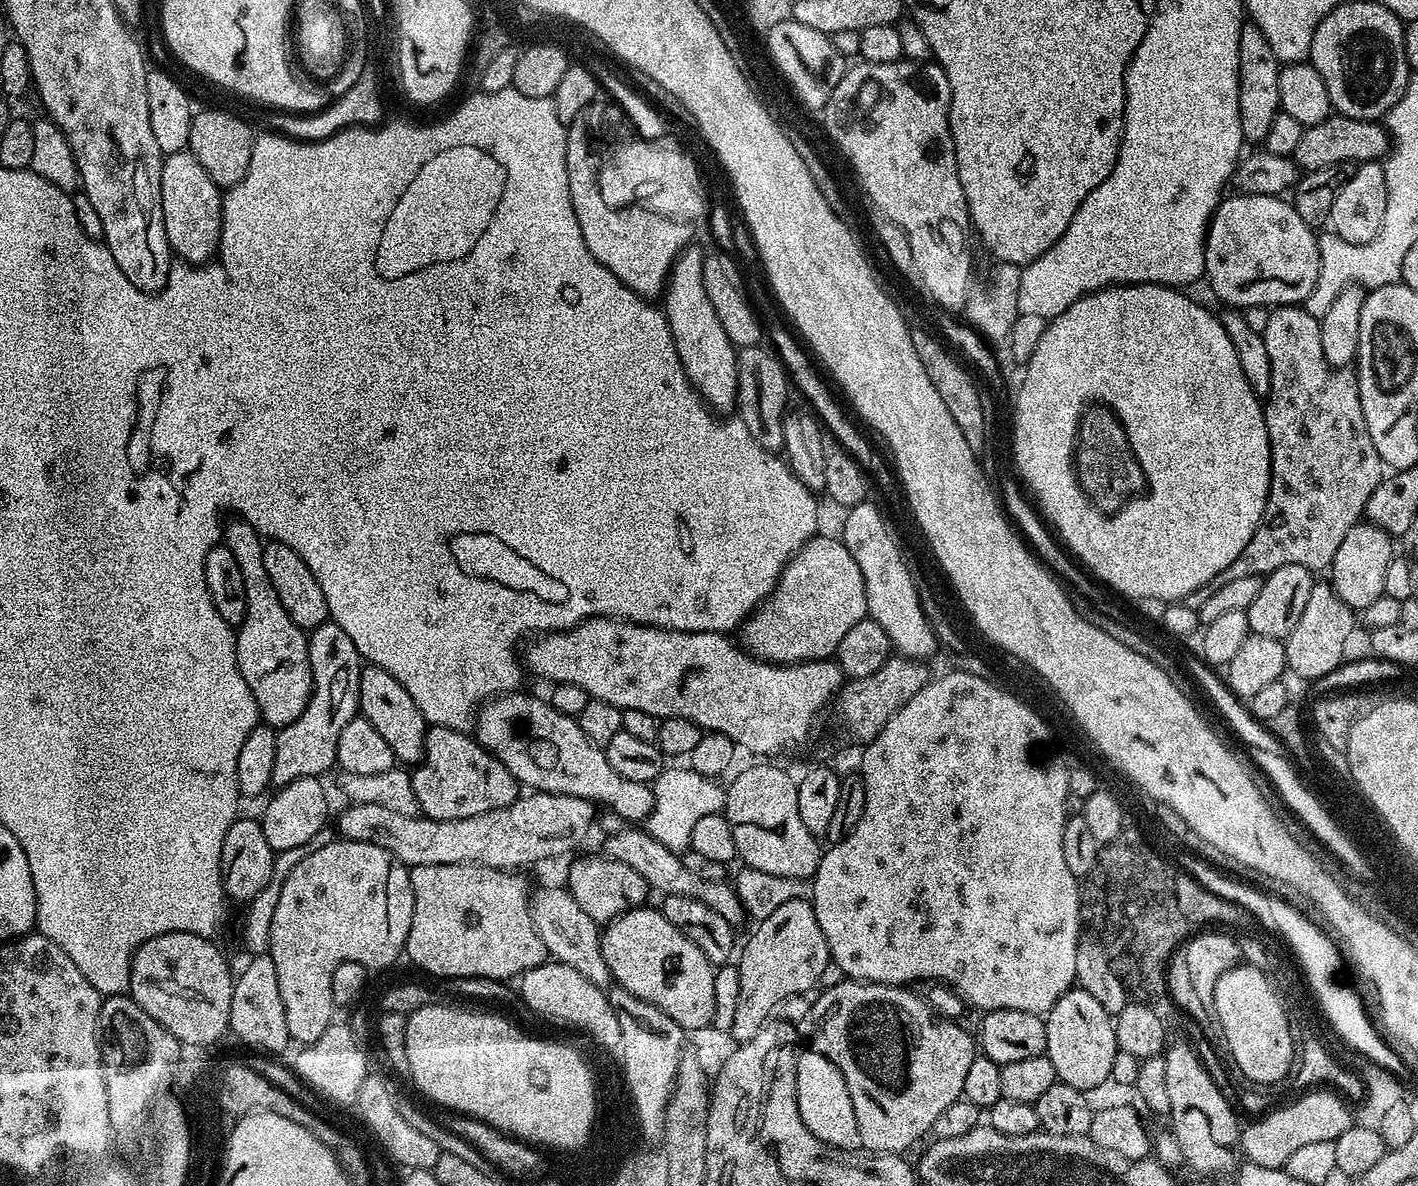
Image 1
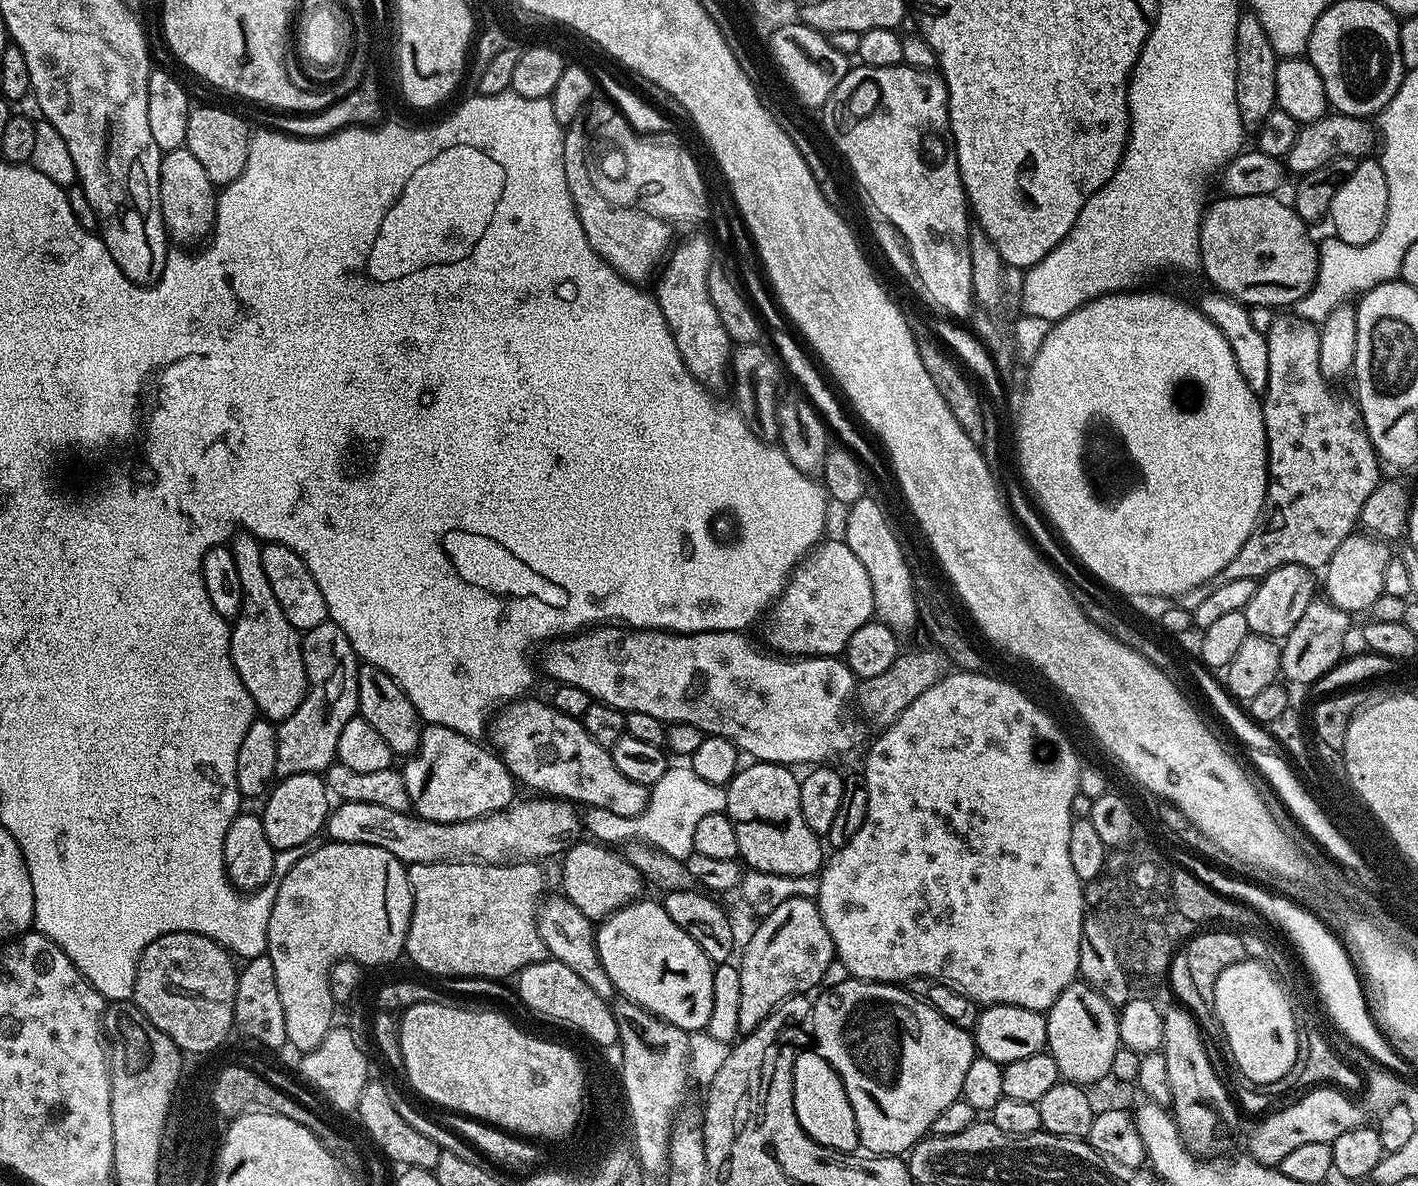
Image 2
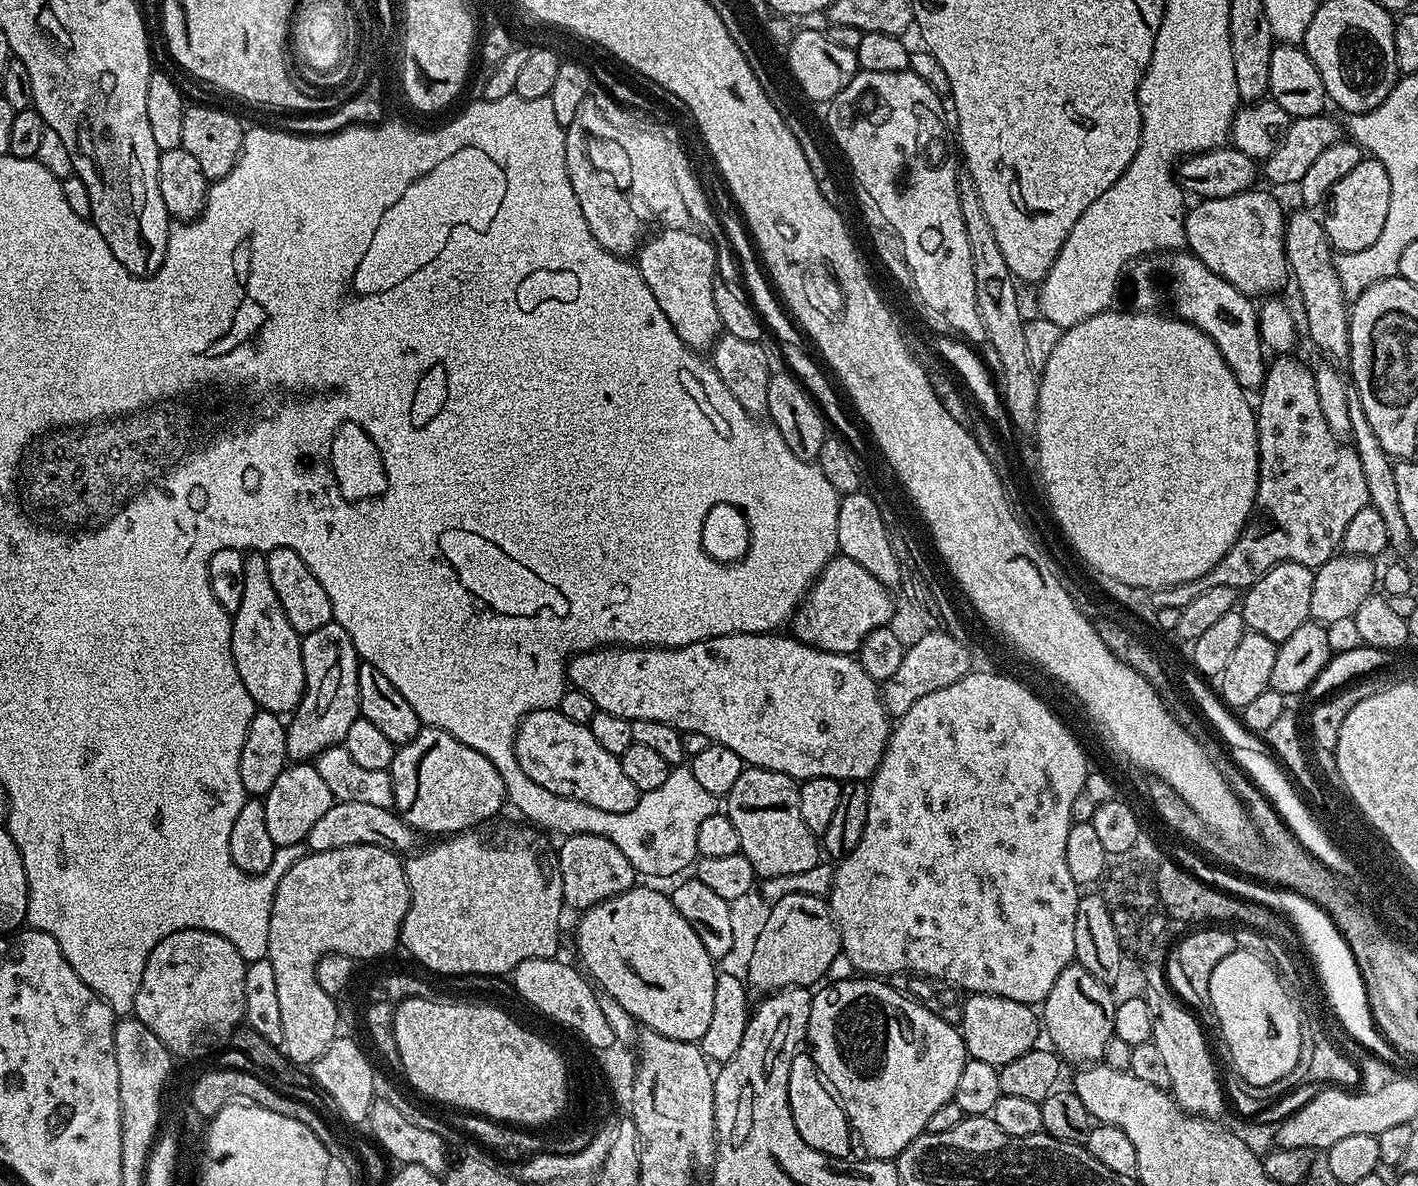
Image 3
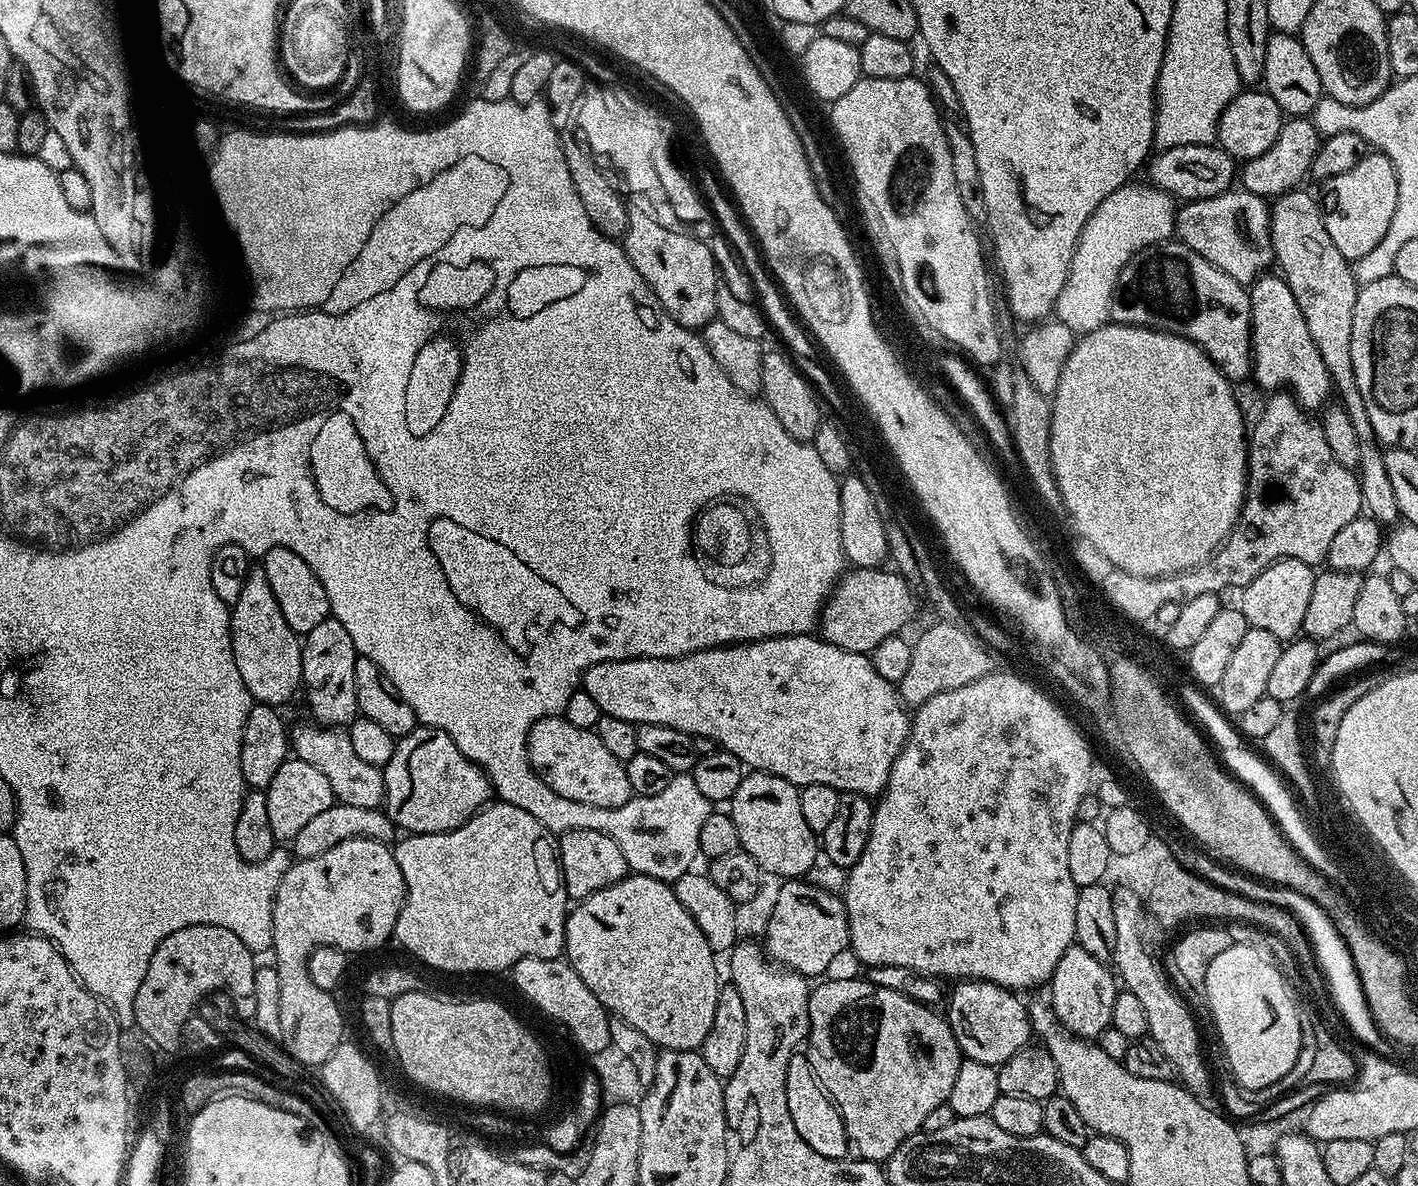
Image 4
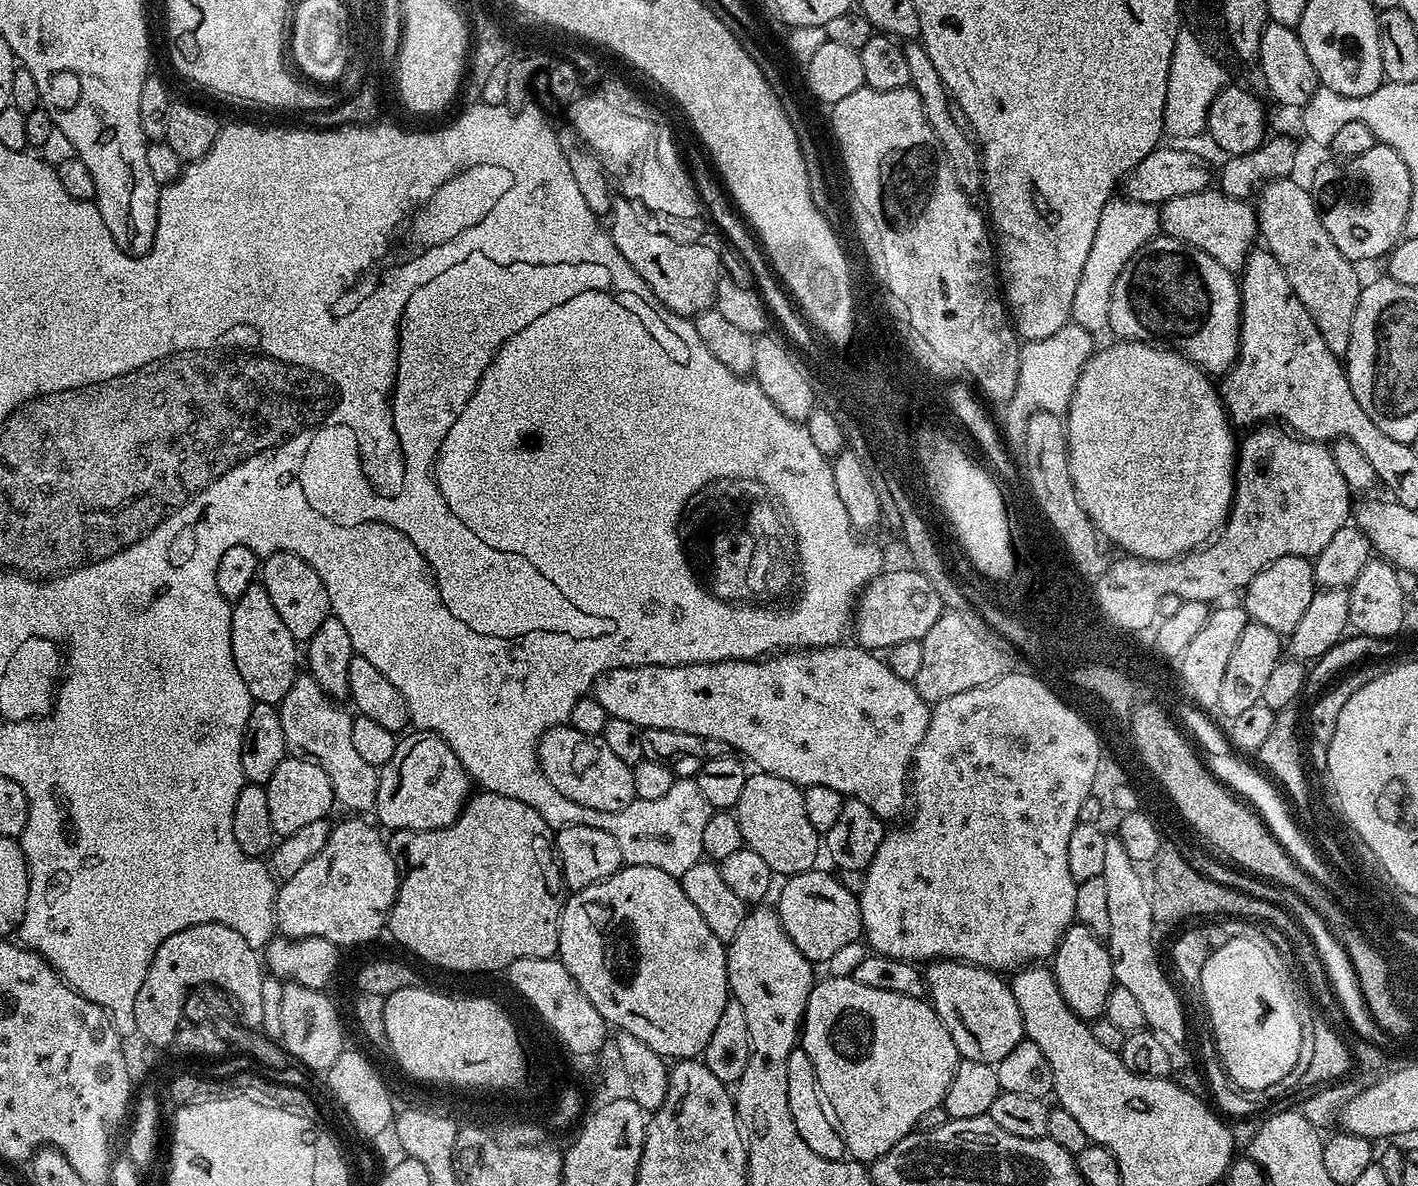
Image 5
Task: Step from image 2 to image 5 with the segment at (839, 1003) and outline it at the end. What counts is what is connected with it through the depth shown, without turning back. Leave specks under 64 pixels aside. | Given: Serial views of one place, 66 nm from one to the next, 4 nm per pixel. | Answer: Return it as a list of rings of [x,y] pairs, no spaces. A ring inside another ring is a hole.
[[[828,976],[824,980],[817,979],[812,985],[812,993],[808,999],[808,1005],[804,1011],[802,1025],[802,1047],[809,1055],[813,1063],[817,1086],[821,1097],[826,1101],[831,1115],[834,1117],[835,1127],[839,1129],[840,1136],[844,1140],[847,1155],[851,1159],[861,1162],[871,1162],[886,1154],[894,1142],[902,1142],[912,1132],[917,1131],[922,1114],[934,1110],[934,1106],[944,1103],[946,1090],[950,1090],[950,1082],[956,1073],[956,1067],[962,1059],[958,1046],[954,1046],[954,1038],[950,1038],[950,1030],[938,1018],[938,1014],[932,1009],[931,1003],[924,998],[910,998],[902,994],[894,994],[890,990],[874,990],[871,986],[862,986],[862,982],[853,980],[851,976]]]

